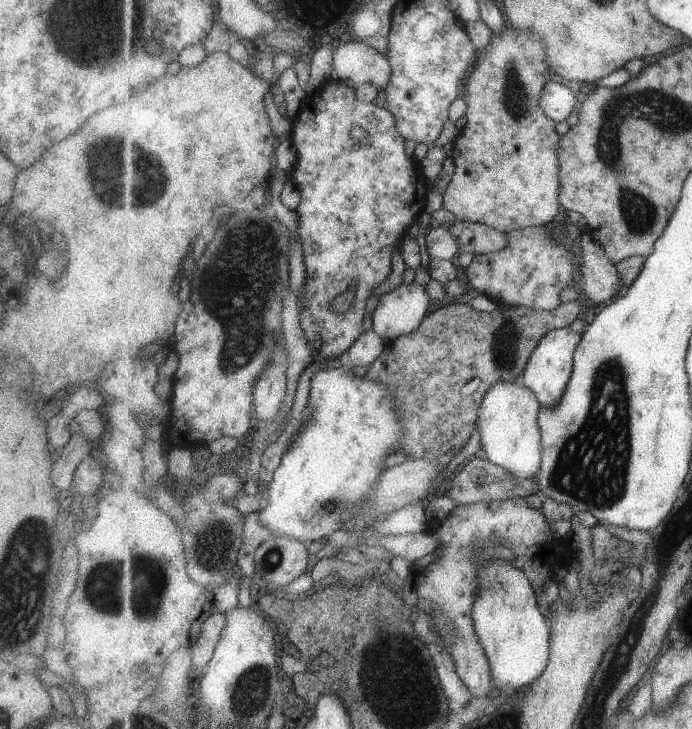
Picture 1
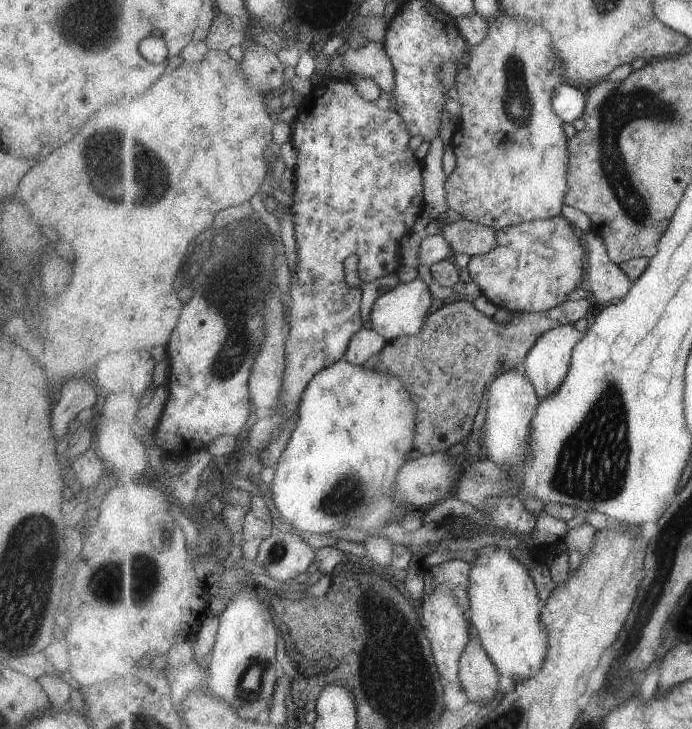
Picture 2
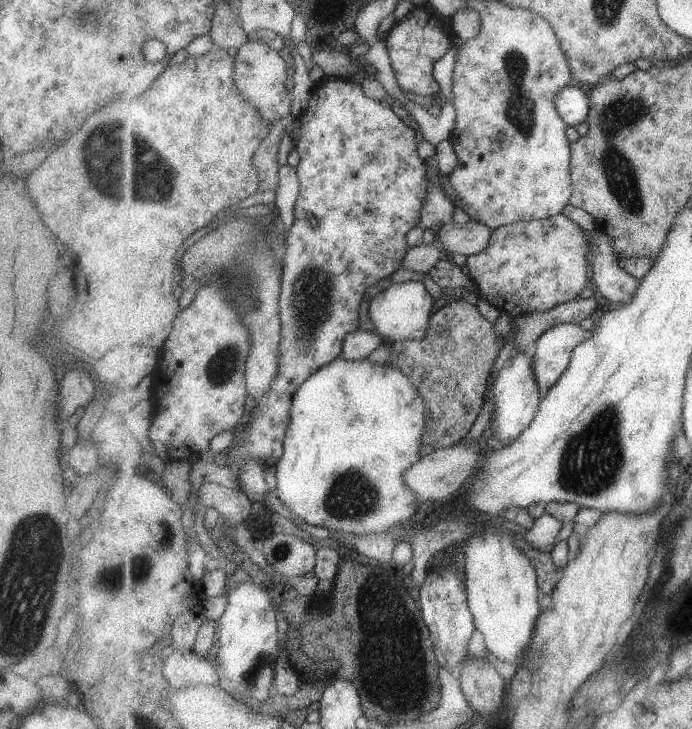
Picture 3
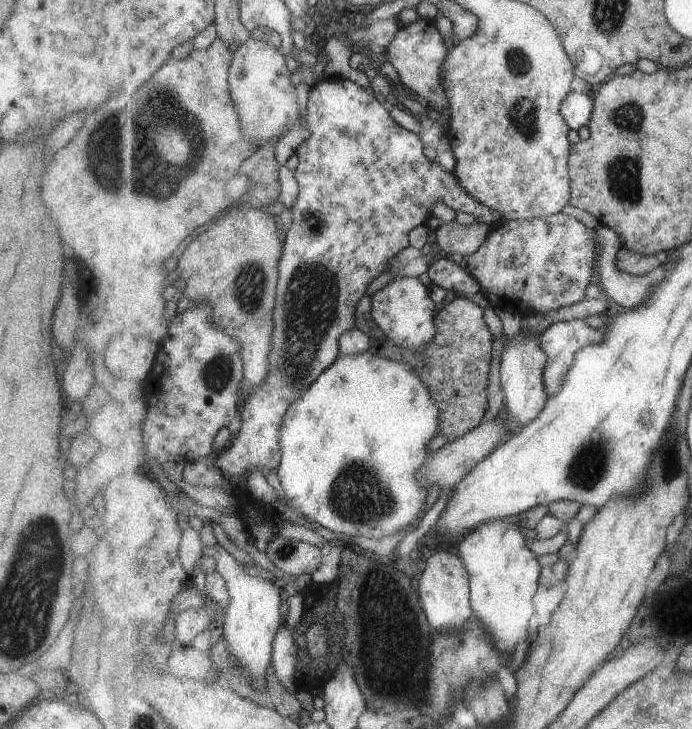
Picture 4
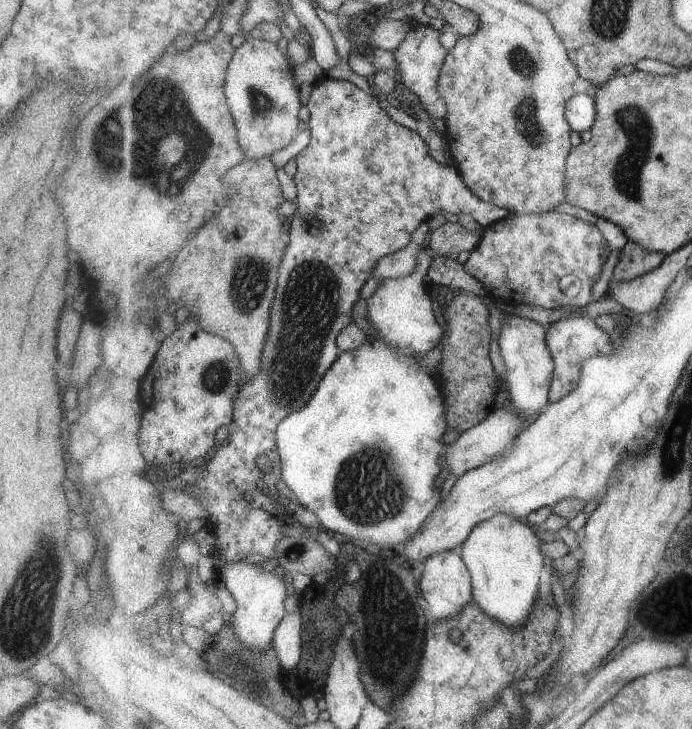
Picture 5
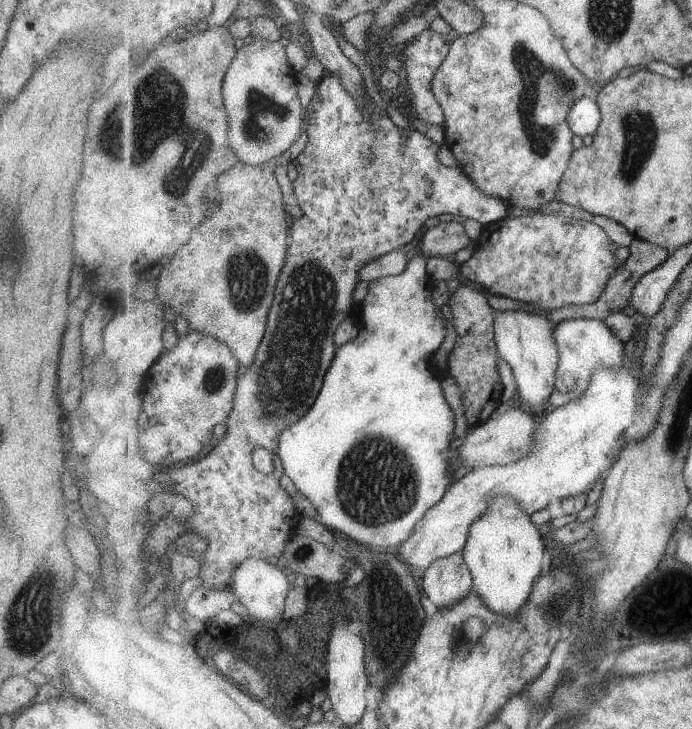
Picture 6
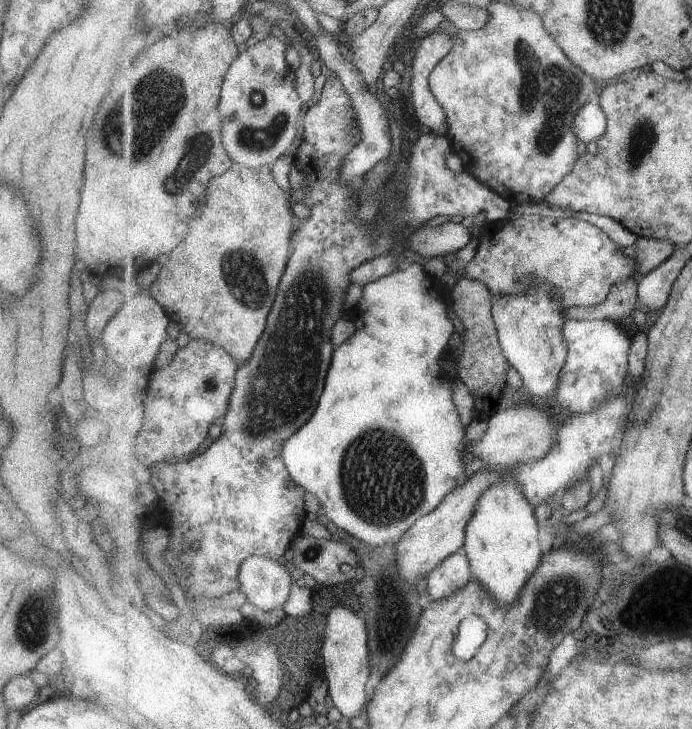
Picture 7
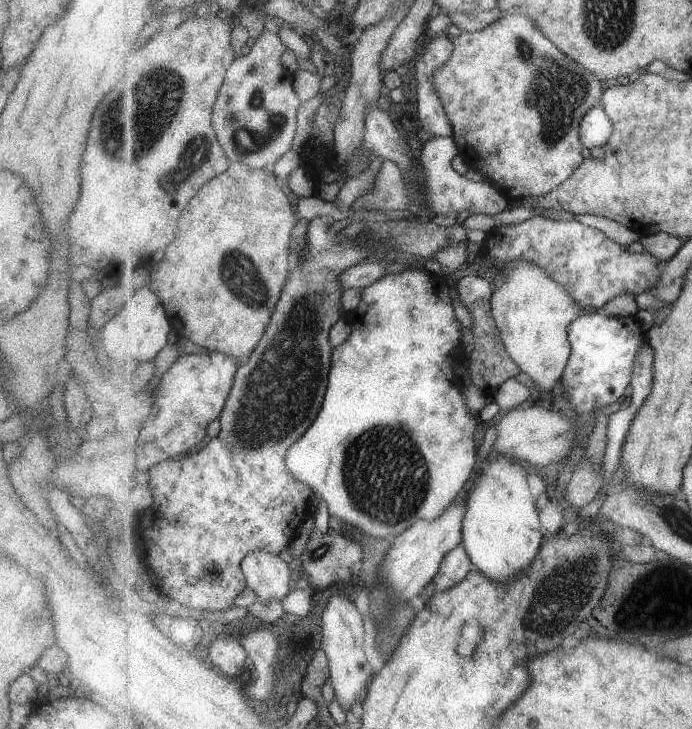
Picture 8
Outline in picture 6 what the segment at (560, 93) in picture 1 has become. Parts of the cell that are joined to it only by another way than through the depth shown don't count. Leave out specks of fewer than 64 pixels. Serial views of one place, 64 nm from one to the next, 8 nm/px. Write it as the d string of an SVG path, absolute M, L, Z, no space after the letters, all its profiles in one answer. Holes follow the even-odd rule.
M594 93L578 100L569 112L569 123L573 132L580 137L594 137L601 126L602 112Z

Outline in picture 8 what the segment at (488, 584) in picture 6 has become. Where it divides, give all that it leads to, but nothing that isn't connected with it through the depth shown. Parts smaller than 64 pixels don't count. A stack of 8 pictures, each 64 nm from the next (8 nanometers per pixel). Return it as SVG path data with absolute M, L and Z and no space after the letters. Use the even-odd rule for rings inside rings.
M490 454L483 470L475 478L473 487L468 491L467 516L463 520L463 544L471 556L475 569L483 576L497 584L509 584L519 578L521 572L525 572L533 560L537 558L537 552L541 550L544 537L541 534L543 520L539 518L539 512L531 488L527 482L527 476L532 474L532 467L519 462L517 458L501 456L501 454Z

